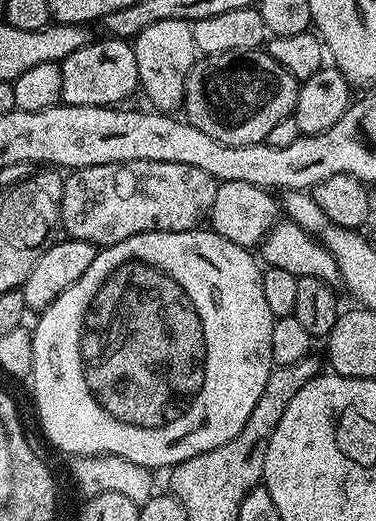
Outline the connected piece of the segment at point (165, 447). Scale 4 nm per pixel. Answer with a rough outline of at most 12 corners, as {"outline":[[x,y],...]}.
{"outline":[[141,233],[32,329],[78,459],[169,470],[275,368],[263,270]]}

